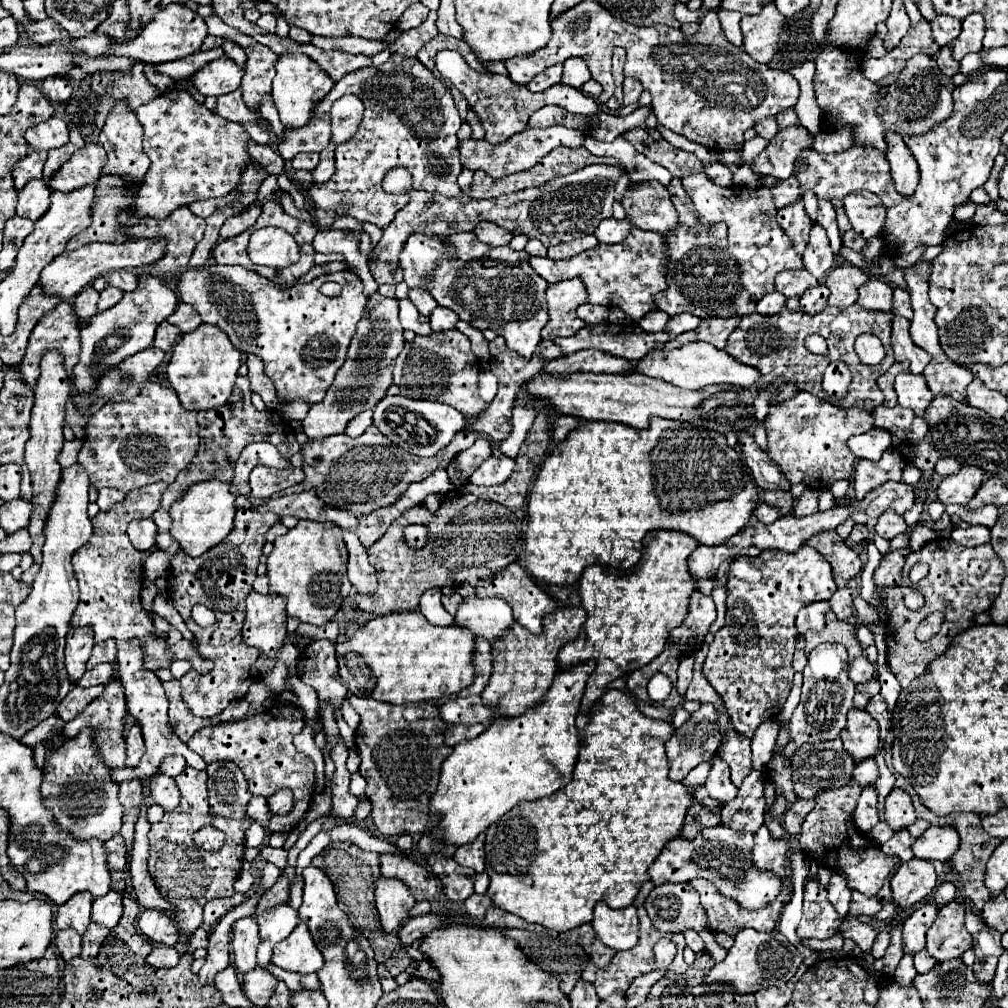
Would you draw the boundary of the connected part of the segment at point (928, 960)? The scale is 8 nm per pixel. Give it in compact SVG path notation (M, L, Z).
M924 949L918 951L918 953L914 955L914 967L916 967L918 973L926 973L926 971L930 971L934 965L936 965L936 959L932 959Z

